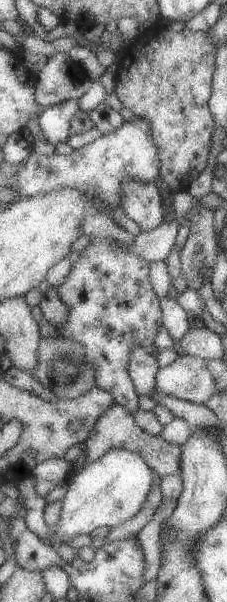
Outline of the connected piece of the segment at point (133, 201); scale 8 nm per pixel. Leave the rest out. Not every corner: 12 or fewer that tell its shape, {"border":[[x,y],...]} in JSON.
{"border":[[155,182],[122,184],[123,211],[143,232],[164,224]]}

